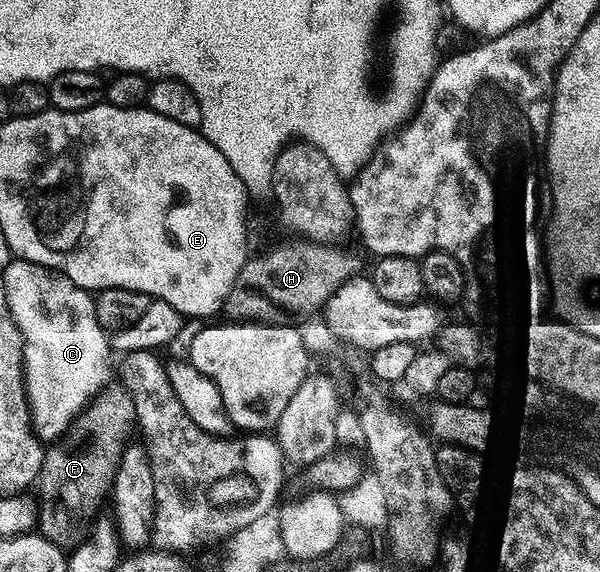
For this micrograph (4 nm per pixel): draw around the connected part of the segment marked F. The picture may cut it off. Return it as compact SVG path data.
M110 383L94 395L69 430L45 449L45 458L35 482L42 537L66 551L72 551L88 537L91 522L110 496L116 468L130 444L129 432L134 432L136 420L129 392L120 383Z

